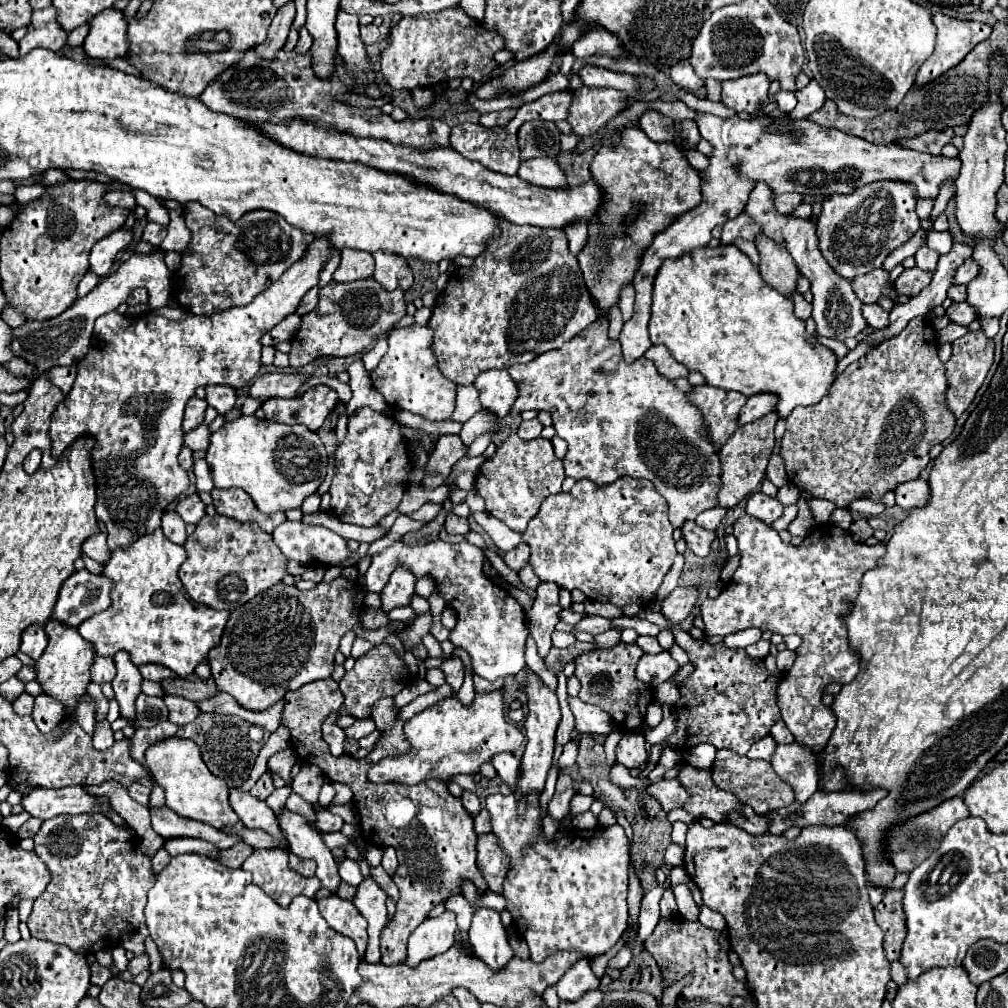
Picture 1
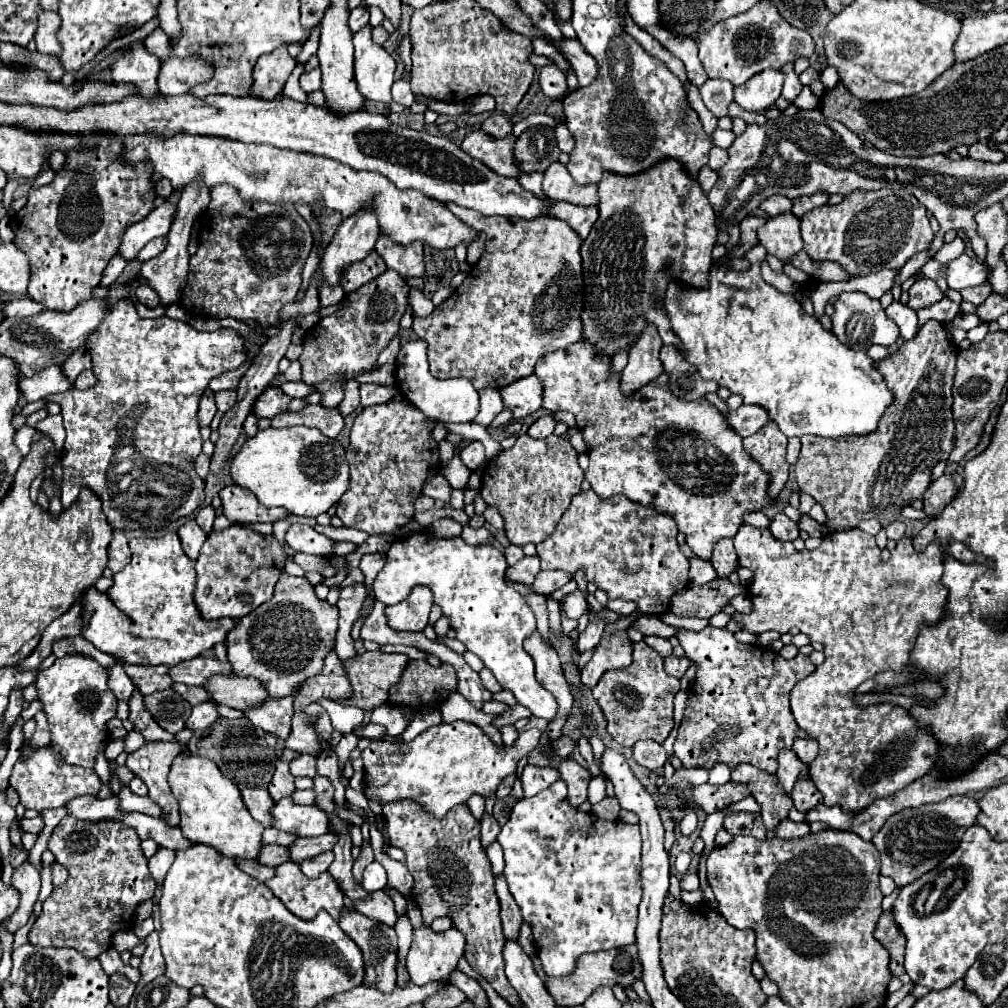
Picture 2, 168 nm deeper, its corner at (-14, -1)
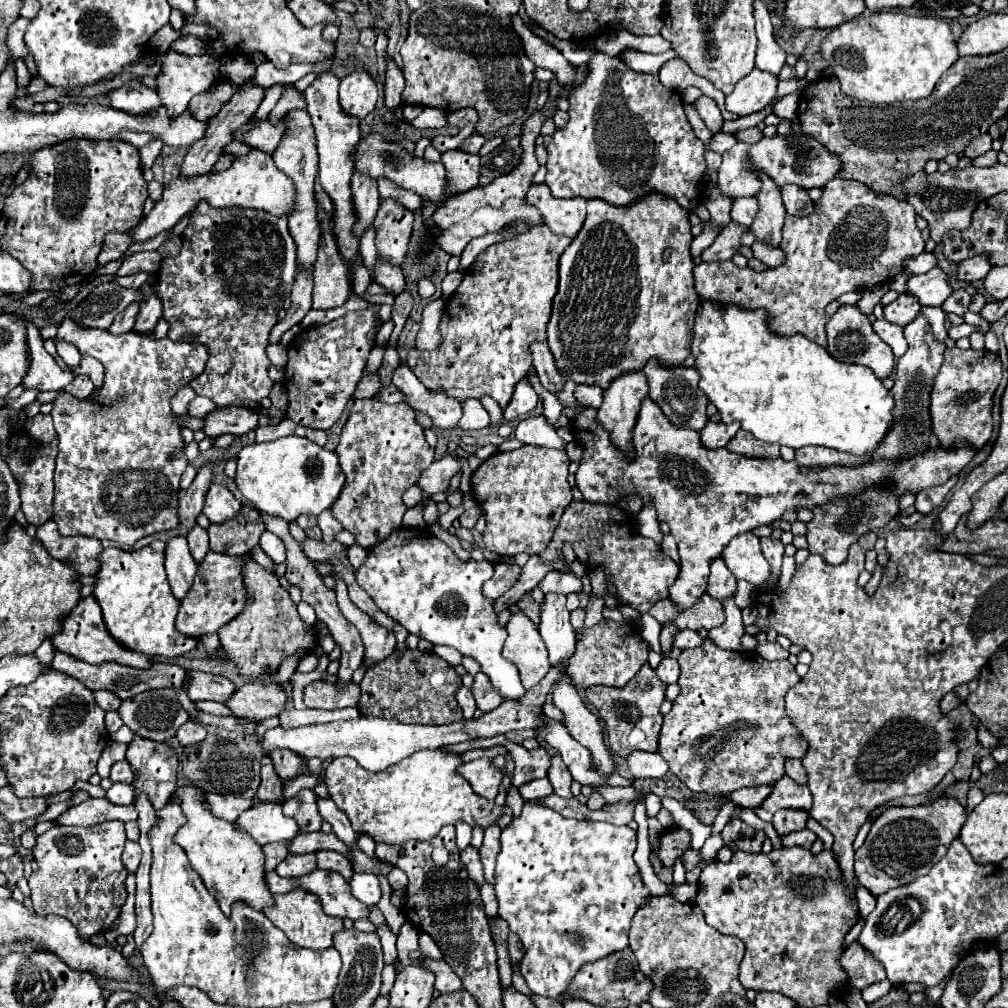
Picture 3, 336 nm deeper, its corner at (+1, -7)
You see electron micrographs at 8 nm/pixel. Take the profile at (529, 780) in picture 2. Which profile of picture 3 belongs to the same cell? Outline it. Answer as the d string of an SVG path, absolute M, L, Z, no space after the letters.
M544 777L544 779L534 779L534 781L530 781L530 783L524 783L524 785L520 785L520 795L522 795L522 799L540 799L540 797L548 797L548 795L552 795L552 785L550 785L550 781Z

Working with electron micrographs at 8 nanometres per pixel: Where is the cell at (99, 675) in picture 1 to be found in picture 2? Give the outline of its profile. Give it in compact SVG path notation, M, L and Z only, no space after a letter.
M121 665L111 667L111 671L109 671L109 689L119 701L129 701L131 693L135 691L135 685L131 683L131 679L127 677L127 673L123 671Z

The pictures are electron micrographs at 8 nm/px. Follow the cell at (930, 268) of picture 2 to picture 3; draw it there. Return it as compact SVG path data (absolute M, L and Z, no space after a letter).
M922 307L922 315L928 319L934 339L944 343L948 339L948 333L946 333L946 327L944 327L944 321L946 321L944 309L942 307Z

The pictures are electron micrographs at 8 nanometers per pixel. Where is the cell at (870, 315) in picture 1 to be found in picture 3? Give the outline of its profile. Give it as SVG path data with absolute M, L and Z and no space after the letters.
M878 319L878 321L874 321L874 329L876 329L878 335L892 347L892 353L894 353L896 357L904 355L904 351L906 351L908 345L906 345L904 331L902 331L900 325L890 323L890 321L886 321L886 319Z

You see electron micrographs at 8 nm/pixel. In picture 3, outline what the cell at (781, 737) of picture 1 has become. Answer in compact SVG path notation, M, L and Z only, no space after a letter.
M788 759L786 761L786 775L792 777L796 783L804 785L806 783L806 773L802 767L802 759Z

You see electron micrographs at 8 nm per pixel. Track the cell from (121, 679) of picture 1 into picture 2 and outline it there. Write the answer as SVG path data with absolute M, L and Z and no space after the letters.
M135 689L133 697L129 699L129 707L131 707L131 715L129 715L129 721L133 723L135 731L139 731L145 741L175 741L175 735L163 731L155 719L145 711L145 705L143 705L143 695Z

